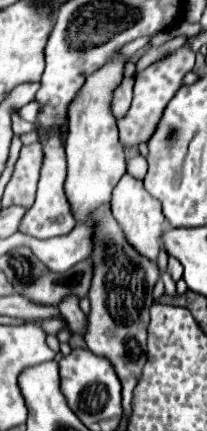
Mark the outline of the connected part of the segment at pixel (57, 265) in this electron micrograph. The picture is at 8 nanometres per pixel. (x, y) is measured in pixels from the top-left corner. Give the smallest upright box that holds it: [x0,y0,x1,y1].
[26,222,92,274]

